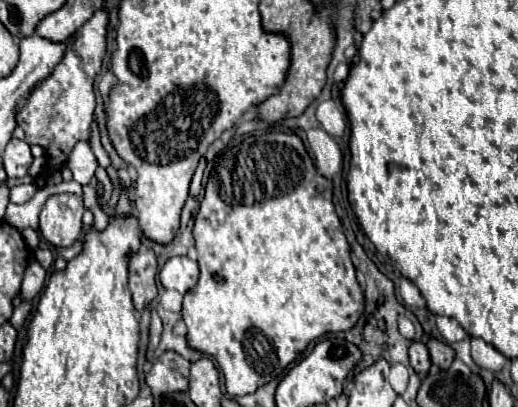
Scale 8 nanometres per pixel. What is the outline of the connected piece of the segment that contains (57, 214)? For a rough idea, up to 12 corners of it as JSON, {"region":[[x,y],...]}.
{"region":[[51,195],[41,235],[71,247],[83,231],[83,197]]}

